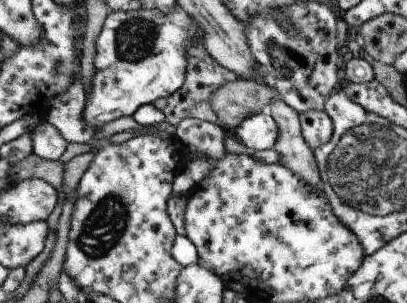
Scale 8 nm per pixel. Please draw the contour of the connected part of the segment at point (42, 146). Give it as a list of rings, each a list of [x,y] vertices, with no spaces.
[[[43,119],[32,134],[33,153],[49,161],[58,161],[64,154],[68,141],[58,132],[58,129]]]

